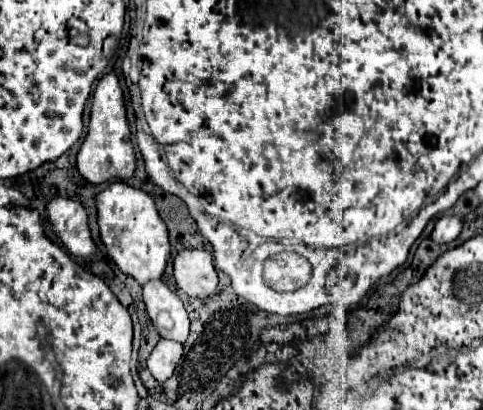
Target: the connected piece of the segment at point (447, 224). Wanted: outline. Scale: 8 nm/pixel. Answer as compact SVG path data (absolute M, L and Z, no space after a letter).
M440 217L434 225L434 231L430 235L432 241L436 243L450 243L454 241L462 231L462 221L458 217Z

